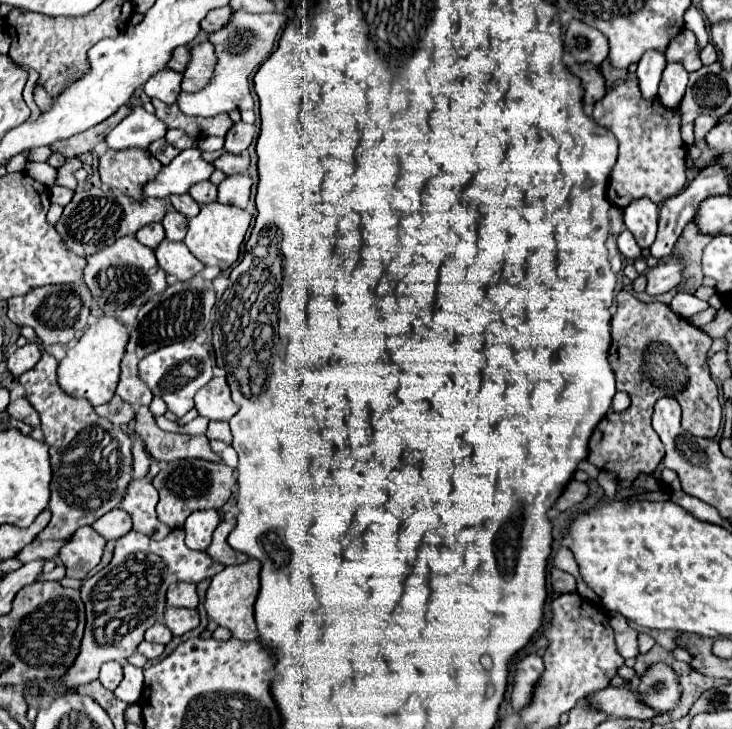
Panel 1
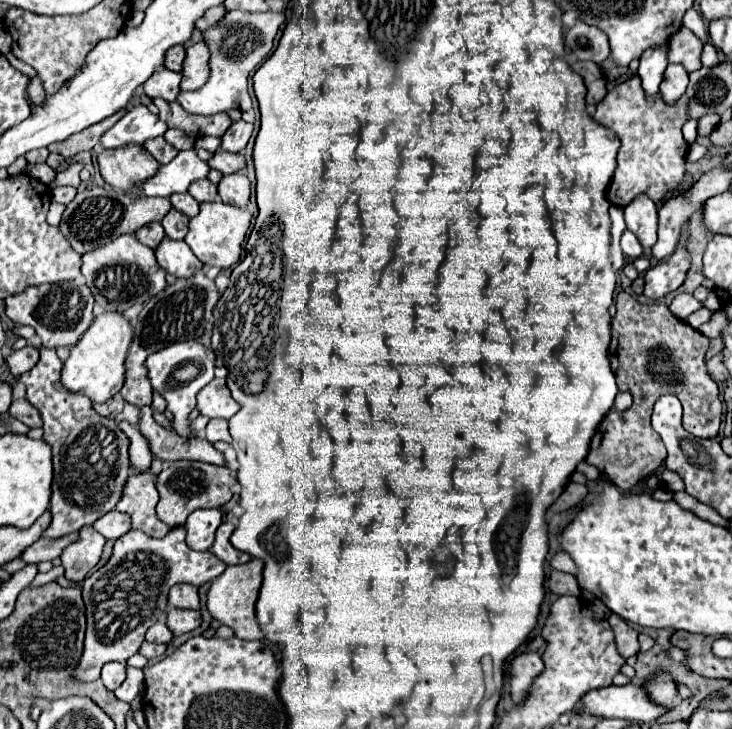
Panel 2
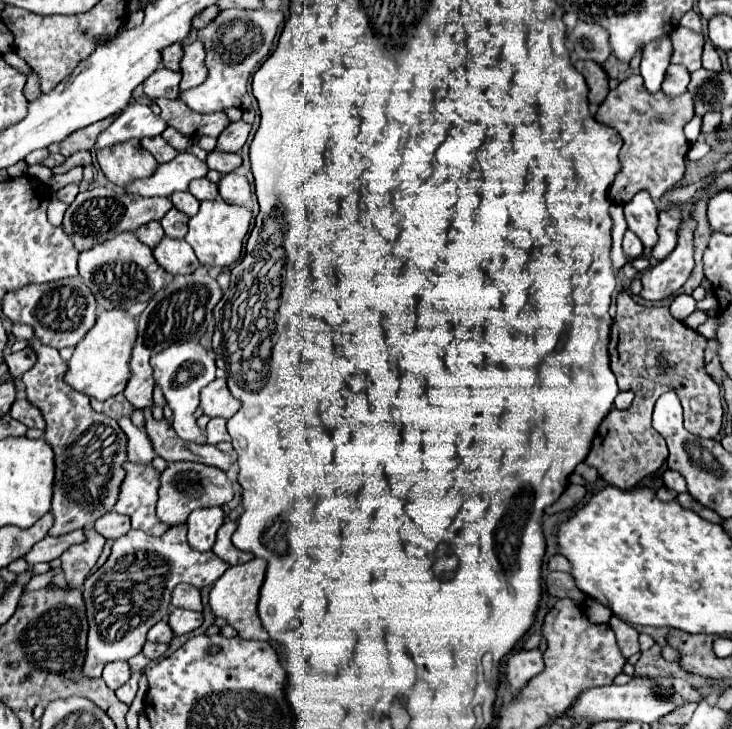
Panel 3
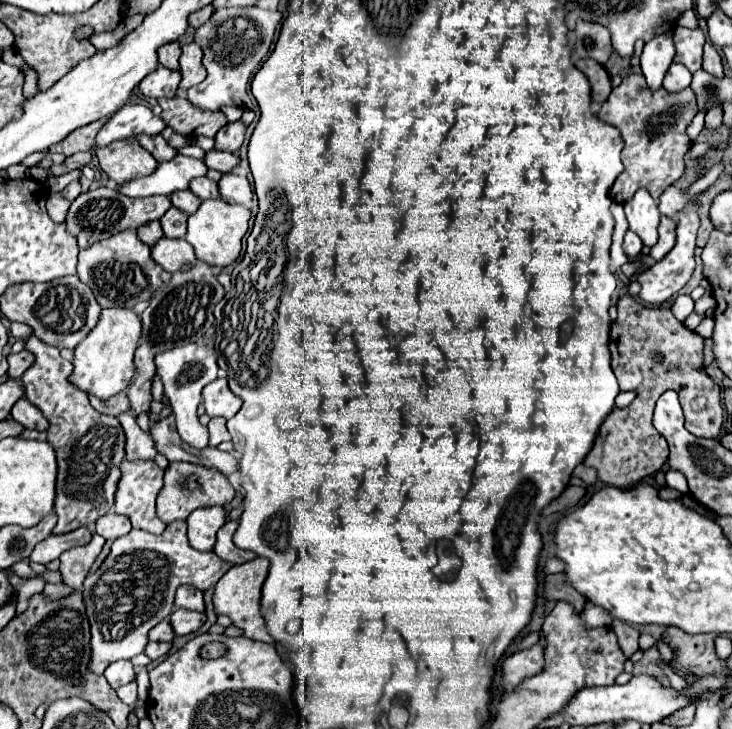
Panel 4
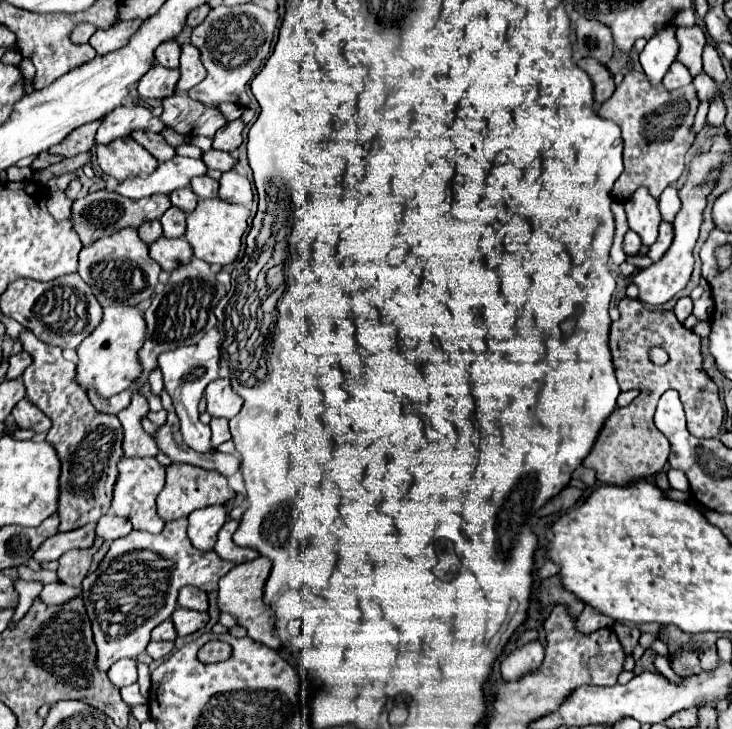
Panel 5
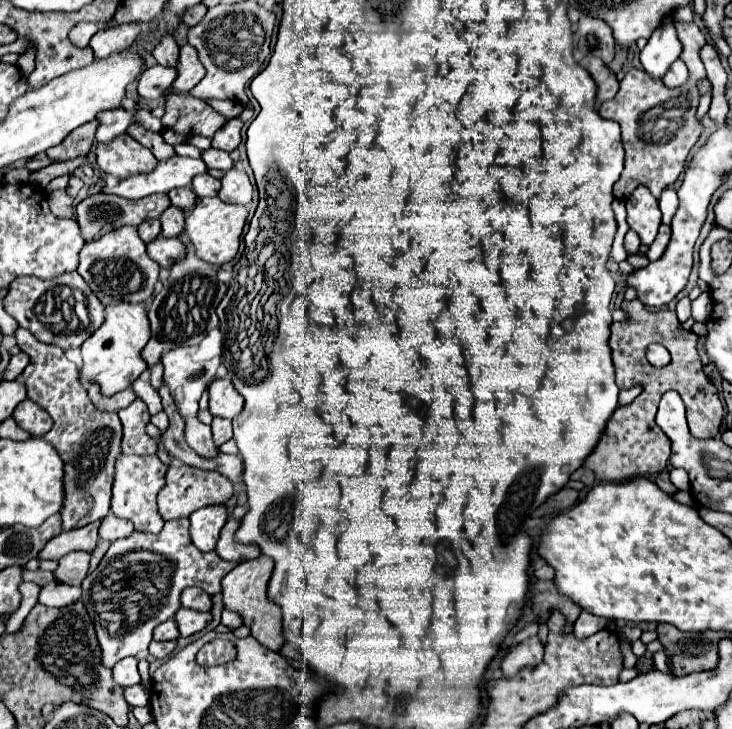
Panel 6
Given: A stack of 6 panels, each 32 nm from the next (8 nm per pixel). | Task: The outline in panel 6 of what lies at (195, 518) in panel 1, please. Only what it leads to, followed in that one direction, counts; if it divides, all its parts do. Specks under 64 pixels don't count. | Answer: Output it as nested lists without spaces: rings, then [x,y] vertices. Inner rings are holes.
[[[206,506],[190,514],[190,538],[202,552],[214,550],[220,530],[226,524],[226,506]]]

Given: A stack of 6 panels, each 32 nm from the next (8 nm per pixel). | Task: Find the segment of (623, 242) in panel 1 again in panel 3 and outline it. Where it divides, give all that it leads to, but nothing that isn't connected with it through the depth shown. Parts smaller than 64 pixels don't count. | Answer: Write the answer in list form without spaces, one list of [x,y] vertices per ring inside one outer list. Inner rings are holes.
[[[626,230],[626,234],[624,234],[622,248],[624,248],[624,254],[626,254],[630,260],[642,256],[642,242],[640,242],[638,236],[636,236],[634,232],[630,232],[630,230]]]

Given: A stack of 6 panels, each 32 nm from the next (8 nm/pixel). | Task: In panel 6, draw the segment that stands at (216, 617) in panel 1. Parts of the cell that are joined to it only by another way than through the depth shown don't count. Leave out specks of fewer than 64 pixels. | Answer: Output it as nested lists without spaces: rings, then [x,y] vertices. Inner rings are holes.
[[[258,556],[254,560],[242,562],[238,564],[234,570],[230,570],[224,578],[222,578],[222,602],[226,610],[232,610],[236,614],[242,616],[244,626],[250,628],[250,634],[264,644],[266,648],[272,650],[280,650],[284,640],[282,640],[282,628],[280,628],[280,610],[276,604],[272,604],[266,598],[266,586],[272,574],[274,562],[268,556]]]

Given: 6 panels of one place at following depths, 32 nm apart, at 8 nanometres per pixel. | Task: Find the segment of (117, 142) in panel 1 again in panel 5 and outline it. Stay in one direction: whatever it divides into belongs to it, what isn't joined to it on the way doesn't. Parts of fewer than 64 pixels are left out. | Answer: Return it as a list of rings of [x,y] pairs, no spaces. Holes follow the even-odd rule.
[[[122,106],[116,108],[116,112],[110,112],[102,126],[98,128],[96,134],[96,144],[108,144],[116,138],[130,136],[134,130],[144,130],[144,132],[162,132],[164,122],[156,118],[150,108],[146,106]]]

